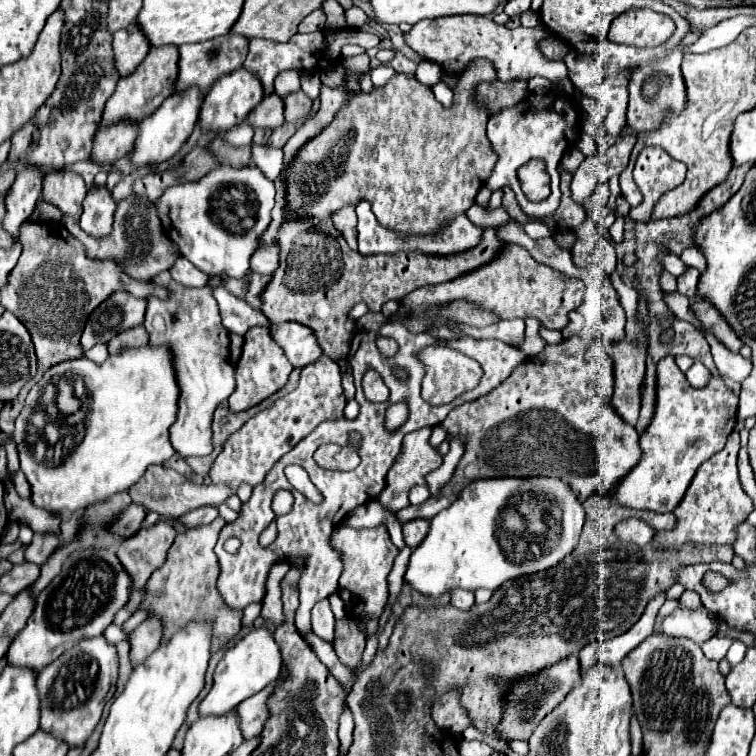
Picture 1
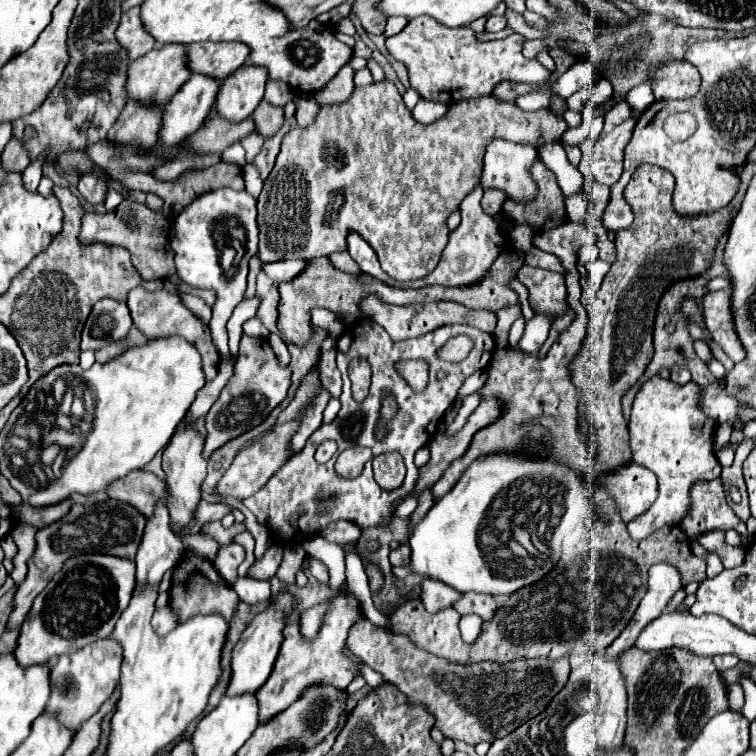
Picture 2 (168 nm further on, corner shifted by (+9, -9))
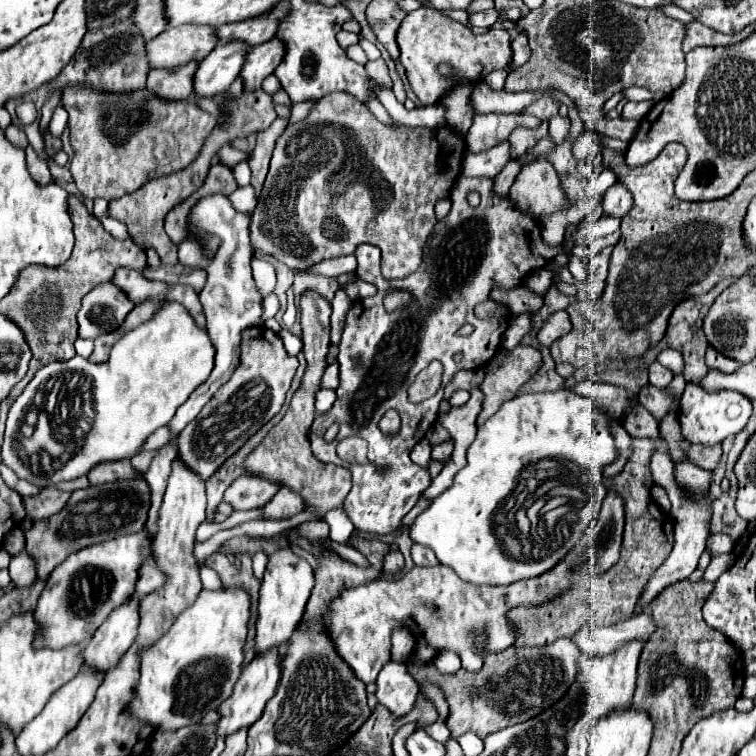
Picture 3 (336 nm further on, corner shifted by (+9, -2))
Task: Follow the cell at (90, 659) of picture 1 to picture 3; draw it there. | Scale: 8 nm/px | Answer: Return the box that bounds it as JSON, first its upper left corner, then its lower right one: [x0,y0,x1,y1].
[83,595,139,675]

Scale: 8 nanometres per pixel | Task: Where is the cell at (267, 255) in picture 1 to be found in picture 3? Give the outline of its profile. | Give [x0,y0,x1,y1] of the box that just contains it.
[305,255,357,277]

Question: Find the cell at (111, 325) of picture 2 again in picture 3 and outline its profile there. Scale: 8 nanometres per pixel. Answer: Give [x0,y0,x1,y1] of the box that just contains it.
[77,283,135,339]

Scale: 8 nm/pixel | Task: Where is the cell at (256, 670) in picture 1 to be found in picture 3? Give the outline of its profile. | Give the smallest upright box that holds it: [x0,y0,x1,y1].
[255,549,313,655]

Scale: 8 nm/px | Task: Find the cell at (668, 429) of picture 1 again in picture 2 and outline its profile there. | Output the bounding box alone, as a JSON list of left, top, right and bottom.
[627,376,721,540]

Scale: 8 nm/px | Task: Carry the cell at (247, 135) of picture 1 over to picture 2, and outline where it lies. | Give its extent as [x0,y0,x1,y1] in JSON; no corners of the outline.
[221,142,245,166]

